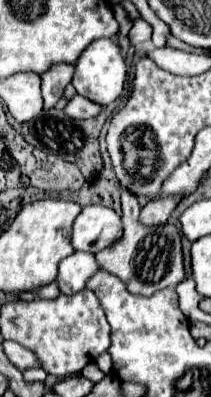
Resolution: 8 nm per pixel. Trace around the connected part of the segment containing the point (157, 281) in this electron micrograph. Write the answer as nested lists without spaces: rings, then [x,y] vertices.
[[[118,188],[118,190],[122,196],[124,236],[116,244],[112,244],[96,254],[100,268],[118,276],[126,284],[128,292],[140,294],[140,296],[152,296],[154,292],[158,292],[162,288],[176,286],[178,282],[184,280],[180,230],[174,224],[162,224],[162,226],[152,226],[152,228],[142,226],[138,222],[138,214],[140,214],[138,198],[132,196],[132,192],[128,192],[126,188]]]

